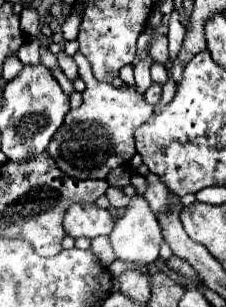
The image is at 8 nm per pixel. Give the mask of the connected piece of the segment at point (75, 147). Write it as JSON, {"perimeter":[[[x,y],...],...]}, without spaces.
{"perimeter":[[[80,52],[74,56],[74,62],[78,64],[80,78],[86,82],[86,90],[82,94],[84,102],[80,108],[66,114],[64,124],[50,142],[48,154],[56,160],[58,168],[72,178],[106,180],[112,168],[126,166],[132,160],[136,152],[134,130],[154,114],[154,106],[150,106],[144,96],[136,94],[134,86],[124,84],[114,88],[112,84],[98,82],[92,74],[82,74],[90,68],[90,62]]]}

